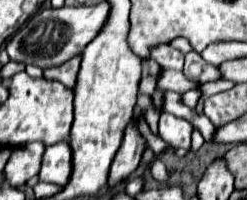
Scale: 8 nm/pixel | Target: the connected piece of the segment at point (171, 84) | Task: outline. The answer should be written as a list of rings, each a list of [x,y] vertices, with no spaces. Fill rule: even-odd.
[[[163,71],[163,77],[157,81],[157,89],[161,91],[175,91],[175,93],[185,93],[189,89],[197,89],[199,85],[195,81],[189,81],[183,73],[179,71]]]

